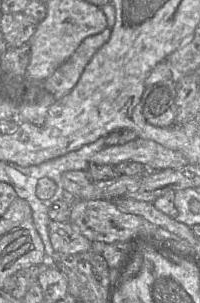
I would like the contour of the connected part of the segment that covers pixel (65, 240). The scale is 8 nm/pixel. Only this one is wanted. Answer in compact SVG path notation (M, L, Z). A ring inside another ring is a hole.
M51 221L49 238L55 252L76 254L92 249L92 242L69 222Z

